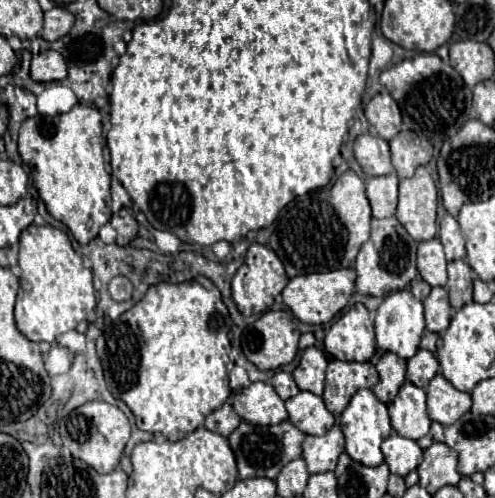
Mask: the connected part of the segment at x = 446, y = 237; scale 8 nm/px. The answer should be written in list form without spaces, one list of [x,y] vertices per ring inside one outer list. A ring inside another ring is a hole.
[[[445,215],[439,223],[439,241],[445,247],[445,255],[449,261],[463,259],[465,257],[465,239],[459,229],[459,223],[455,217]]]

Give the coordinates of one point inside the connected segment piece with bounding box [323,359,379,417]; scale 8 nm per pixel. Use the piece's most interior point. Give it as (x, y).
(343, 378)

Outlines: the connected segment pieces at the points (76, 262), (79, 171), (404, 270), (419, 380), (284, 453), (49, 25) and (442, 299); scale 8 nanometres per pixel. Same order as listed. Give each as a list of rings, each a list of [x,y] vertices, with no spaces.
[[[29,225],[19,237],[19,267],[23,273],[15,303],[15,323],[27,339],[51,343],[57,335],[75,329],[95,309],[93,275],[83,265],[83,257],[73,251],[65,231],[51,225]]]
[[[77,103],[69,113],[27,119],[19,129],[19,155],[33,175],[33,185],[51,217],[61,221],[73,237],[87,245],[111,219],[111,177],[105,171],[101,111]]]
[[[395,217],[373,219],[369,241],[363,243],[363,247],[357,255],[357,263],[355,263],[357,293],[385,297],[391,291],[405,289],[417,277],[415,253],[417,253],[417,241],[411,239],[411,235],[407,235],[405,227]]]
[[[417,351],[409,361],[407,361],[407,381],[413,385],[425,389],[427,383],[437,375],[439,371],[439,361],[431,351]]]
[[[241,421],[239,427],[227,437],[229,445],[235,453],[237,459],[237,471],[239,479],[251,479],[251,477],[267,477],[267,479],[277,479],[279,471],[291,461],[301,457],[301,443],[305,439],[305,433],[293,427],[289,421],[283,421],[279,425],[269,425],[269,427],[259,427],[251,425],[247,421]]]
[[[53,7],[49,11],[45,11],[45,25],[43,25],[43,33],[41,37],[45,41],[55,41],[61,39],[63,35],[67,35],[67,31],[73,27],[75,17],[63,9],[63,7]]]
[[[433,287],[429,297],[423,301],[425,305],[425,325],[431,333],[443,333],[451,321],[451,303],[449,295],[443,287]]]

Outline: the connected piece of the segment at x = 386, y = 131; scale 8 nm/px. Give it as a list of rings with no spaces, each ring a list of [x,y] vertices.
[[[387,91],[377,93],[365,107],[365,117],[369,125],[385,141],[393,139],[401,131],[401,111]]]

